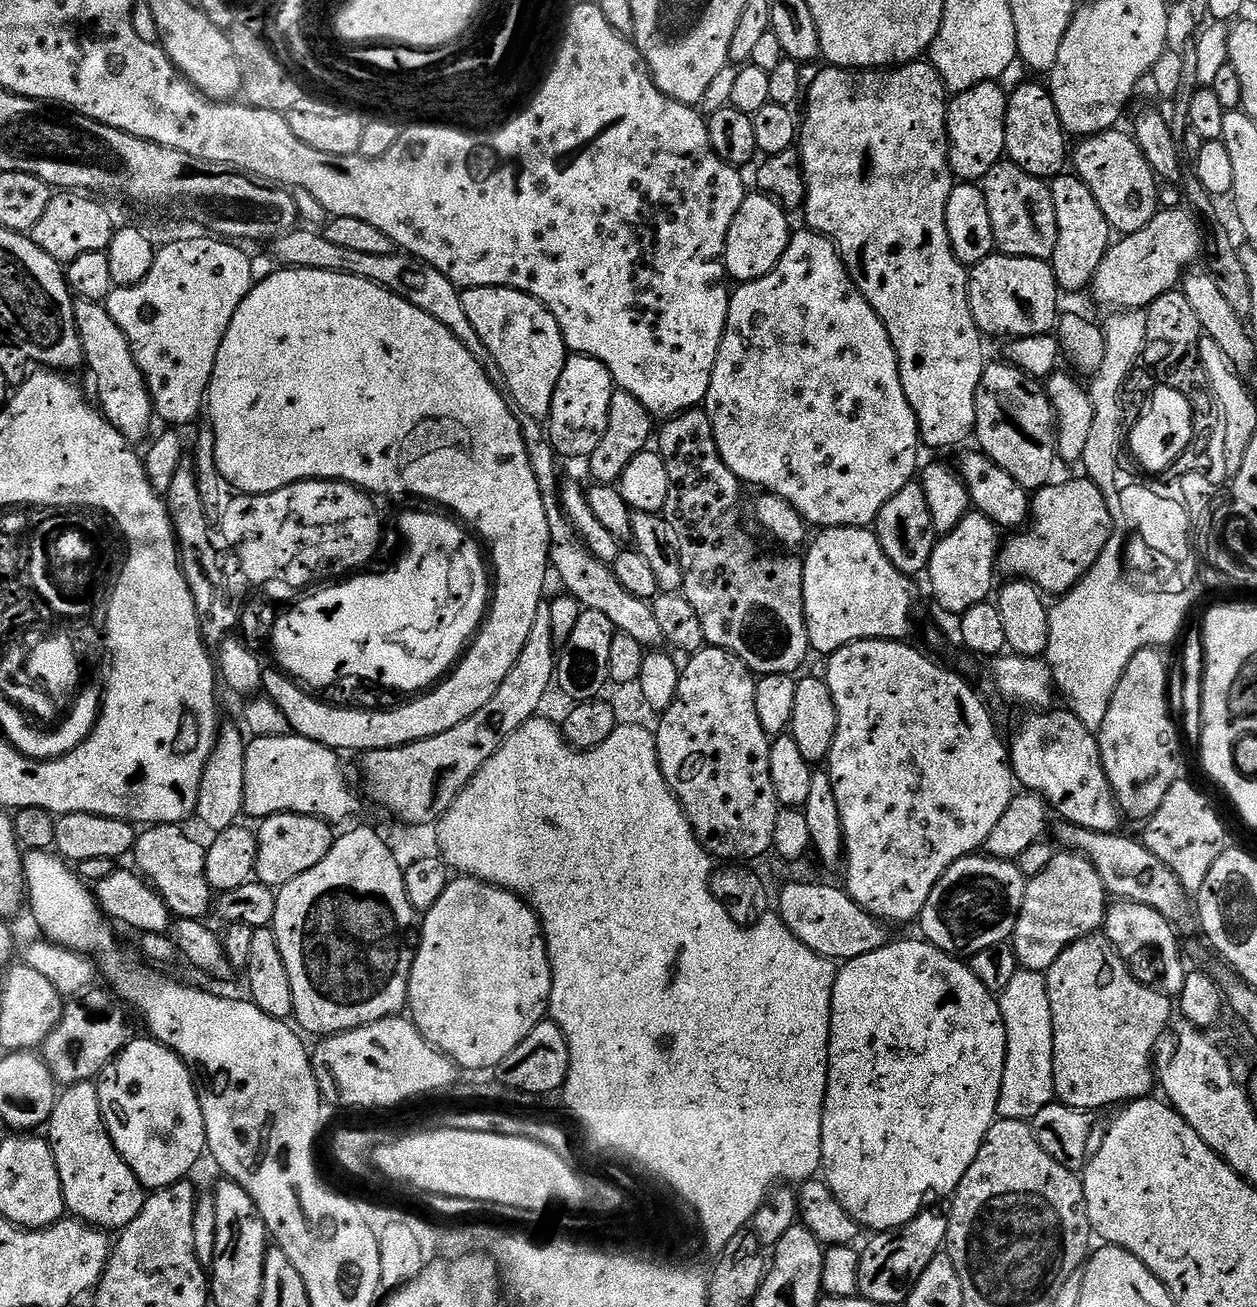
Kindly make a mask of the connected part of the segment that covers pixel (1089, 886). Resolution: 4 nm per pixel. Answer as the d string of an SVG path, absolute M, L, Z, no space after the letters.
M1060 850L1053 855L1050 866L1042 874L1028 880L1026 898L1018 914L1011 945L1021 969L1025 972L1047 973L1058 954L1083 936L1099 933L1110 907L1110 893L1093 864L1071 850Z

